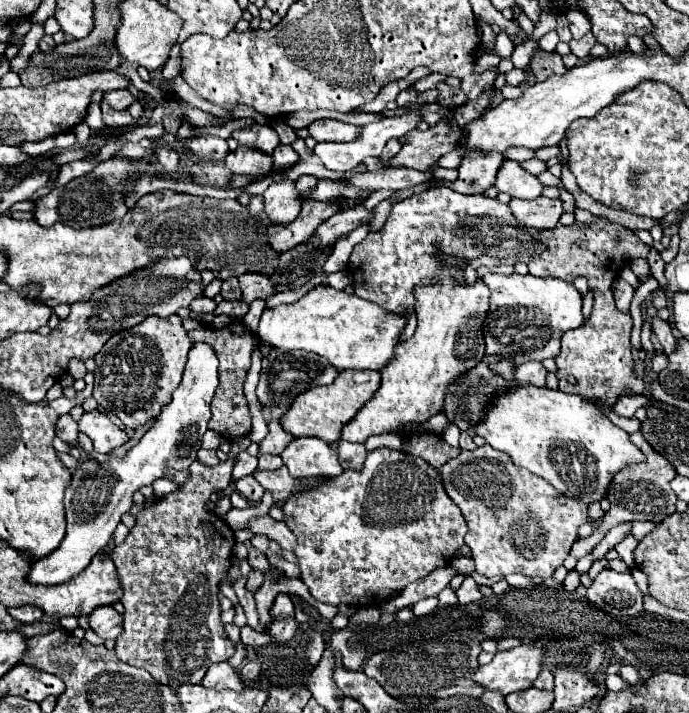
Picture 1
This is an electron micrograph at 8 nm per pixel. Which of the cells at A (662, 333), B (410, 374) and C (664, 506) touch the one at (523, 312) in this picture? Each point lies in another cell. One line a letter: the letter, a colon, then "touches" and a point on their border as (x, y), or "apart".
A: apart
B: touches (485, 314)
C: apart

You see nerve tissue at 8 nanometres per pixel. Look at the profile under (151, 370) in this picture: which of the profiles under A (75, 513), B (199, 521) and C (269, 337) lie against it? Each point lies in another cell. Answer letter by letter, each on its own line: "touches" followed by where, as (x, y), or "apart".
A: touches (179, 384)
B: apart
C: apart

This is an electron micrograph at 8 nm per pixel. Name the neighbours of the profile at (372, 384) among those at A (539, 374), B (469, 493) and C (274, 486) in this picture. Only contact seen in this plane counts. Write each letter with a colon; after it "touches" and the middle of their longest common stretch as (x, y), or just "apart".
A: apart
B: apart
C: apart

